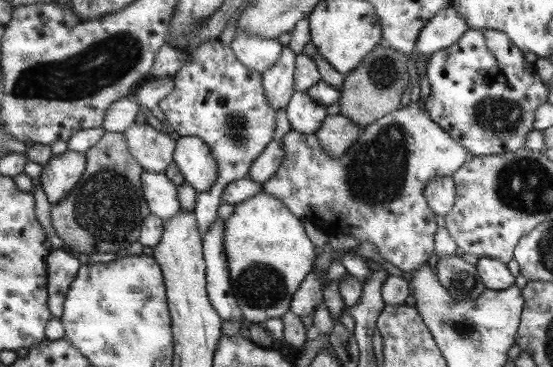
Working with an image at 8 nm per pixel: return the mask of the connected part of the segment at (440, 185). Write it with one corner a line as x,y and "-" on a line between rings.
439,176
425,183
423,197
435,214
444,217
455,204
457,189
450,177

